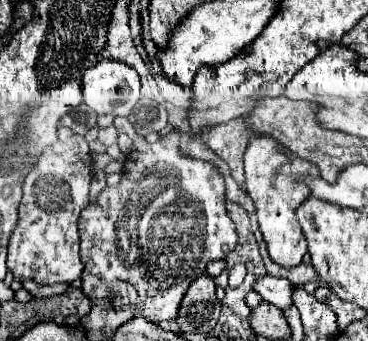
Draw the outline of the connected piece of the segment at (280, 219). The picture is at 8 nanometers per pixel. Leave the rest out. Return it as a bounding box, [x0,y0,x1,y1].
[245,134,319,266]

